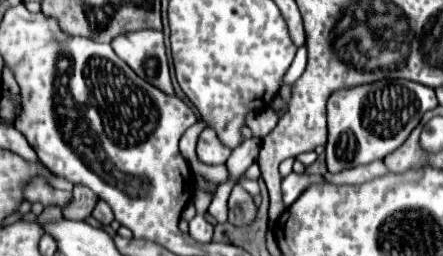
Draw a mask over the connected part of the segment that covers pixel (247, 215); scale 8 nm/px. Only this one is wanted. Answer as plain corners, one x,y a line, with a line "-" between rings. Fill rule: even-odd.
234,185
232,193
230,193
230,223
232,225
248,225
254,217
256,217
256,205
252,201
252,197
248,195
246,189
242,189
240,185

